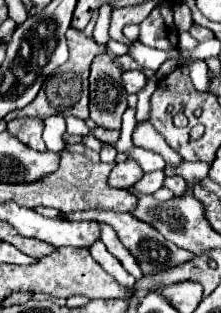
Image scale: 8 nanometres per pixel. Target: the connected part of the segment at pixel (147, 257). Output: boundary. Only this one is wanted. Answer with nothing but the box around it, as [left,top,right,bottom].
[62,209,194,275]

